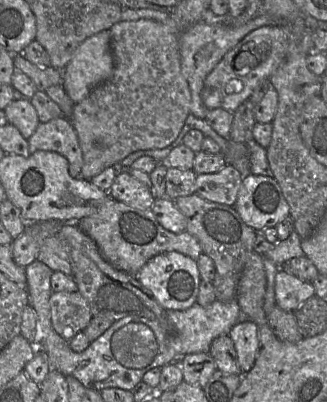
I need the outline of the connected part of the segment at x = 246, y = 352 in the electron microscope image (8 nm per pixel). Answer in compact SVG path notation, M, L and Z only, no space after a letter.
M251 321L237 323L228 335L234 343L237 359L243 372L248 372L254 365L259 349L259 327Z

